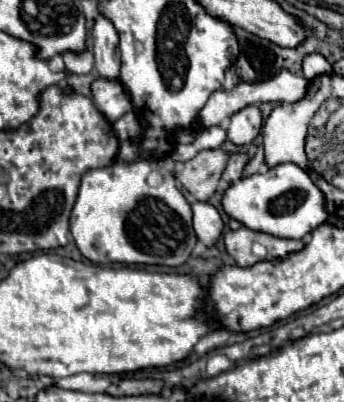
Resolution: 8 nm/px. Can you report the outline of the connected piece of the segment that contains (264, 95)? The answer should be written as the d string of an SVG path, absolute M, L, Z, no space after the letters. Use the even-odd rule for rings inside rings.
M279 72L279 74L273 74L269 76L269 80L253 80L253 84L249 84L247 80L239 80L235 84L233 90L217 90L213 92L213 96L209 98L209 102L205 104L205 108L201 110L199 114L199 128L209 128L209 126L215 126L215 124L221 124L227 116L239 112L241 108L249 106L249 104L261 104L261 102L297 102L305 96L307 92L307 80L303 76L297 76L297 74L291 74L291 72Z

